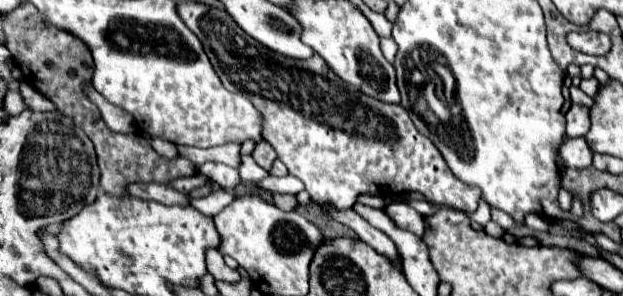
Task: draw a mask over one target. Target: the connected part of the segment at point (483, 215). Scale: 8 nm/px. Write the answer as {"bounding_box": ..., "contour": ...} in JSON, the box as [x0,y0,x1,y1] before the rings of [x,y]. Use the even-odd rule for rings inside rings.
{"bounding_box":[467,202,491,224],"contour":[[[479,202],[479,208],[471,214],[467,214],[471,220],[479,222],[479,224],[487,224],[491,220],[491,214],[489,214],[489,204],[487,202]]]}

